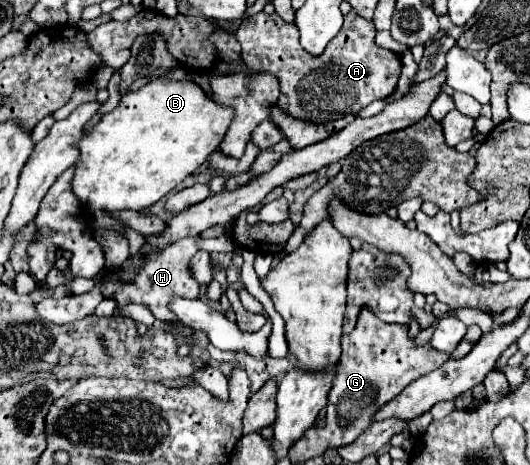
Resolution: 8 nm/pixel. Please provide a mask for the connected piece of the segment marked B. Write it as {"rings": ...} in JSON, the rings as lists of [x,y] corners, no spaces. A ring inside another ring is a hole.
{"rings":[[[155,79],[141,89],[123,95],[111,113],[105,113],[93,129],[81,135],[77,143],[79,159],[73,165],[73,193],[83,205],[93,209],[139,211],[143,207],[151,207],[209,159],[225,137],[231,119],[233,109],[213,103],[197,83]]]}

